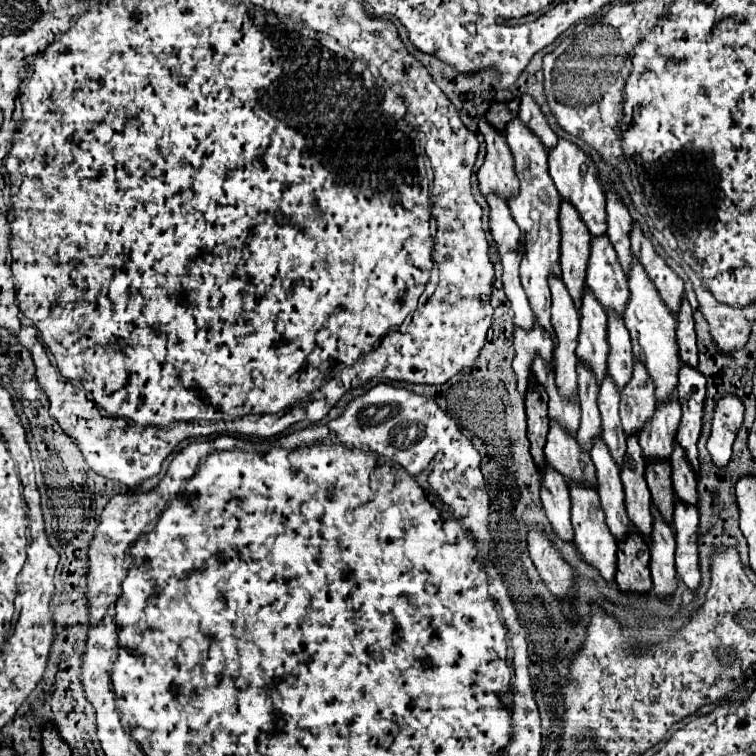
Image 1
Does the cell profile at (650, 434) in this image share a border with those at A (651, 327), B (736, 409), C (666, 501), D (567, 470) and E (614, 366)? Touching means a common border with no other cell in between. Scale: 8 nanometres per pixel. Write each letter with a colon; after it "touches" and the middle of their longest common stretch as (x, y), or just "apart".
A: touches (667, 400)
B: apart
C: touches (657, 459)
D: apart
E: apart

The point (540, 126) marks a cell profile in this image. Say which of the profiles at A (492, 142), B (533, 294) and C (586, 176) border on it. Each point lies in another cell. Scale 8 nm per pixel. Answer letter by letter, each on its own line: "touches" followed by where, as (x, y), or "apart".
A: apart
B: touches (532, 131)
C: touches (555, 145)

